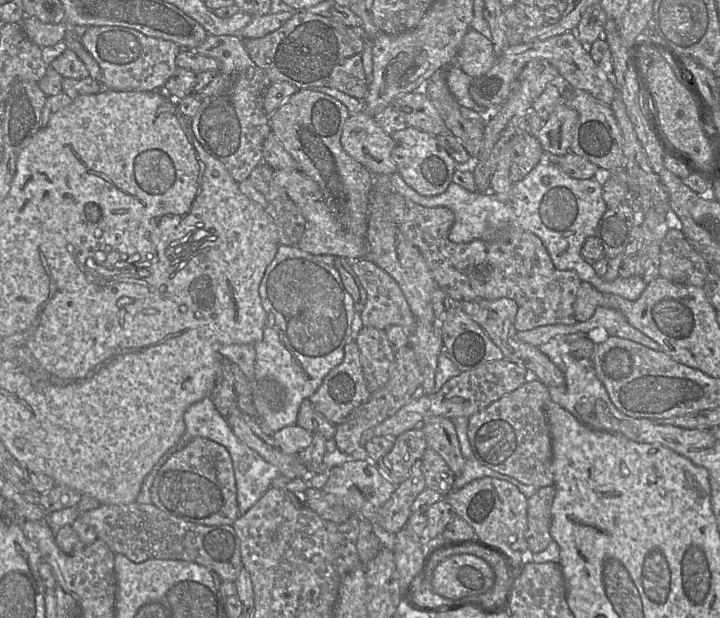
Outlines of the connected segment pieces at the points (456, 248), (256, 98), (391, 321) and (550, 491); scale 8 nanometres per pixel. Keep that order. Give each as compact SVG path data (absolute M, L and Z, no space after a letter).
M377 190L370 192L370 201L369 201L369 213L371 211L380 211L383 215L386 215L396 224L404 238L413 246L419 249L422 256L424 257L431 273L434 278L434 281L437 287L444 290L456 304L460 304L463 301L478 300L478 299L487 299L494 300L499 298L510 298L517 304L517 313L514 320L514 327L516 331L526 331L536 327L553 325L553 324L574 324L577 322L574 316L574 303L576 300L577 292L581 283L581 280L577 273L573 270L558 270L554 267L551 258L545 249L541 240L534 234L523 230L518 226L506 226L500 228L496 233L495 237L492 240L481 240L475 239L467 243L455 243L449 240L448 234L455 221L454 213L446 207L424 207L421 206L409 198L404 197L393 190Z
M208 35L206 39L200 45L195 47L194 49L188 49L188 50L194 50L196 53L199 53L201 55L215 58L219 62L219 73L220 73L220 82L219 82L218 88L214 91L214 93L211 96L208 96L201 101L199 110L197 111L195 116L191 118L191 128L192 128L193 134L195 138L197 139L197 141L201 144L201 146L210 155L212 155L221 163L223 163L223 165L226 167L226 169L228 170L232 178L237 183L240 183L246 180L249 177L251 171L255 167L257 167L260 163L263 162L263 151L262 151L263 143L271 132L270 126L269 126L270 116L267 116L267 114L264 111L263 100L264 100L266 89L270 85L271 81L265 75L265 73L252 61L246 49L244 48L242 39L238 35L218 35L218 36Z
M368 258L353 260L351 267L367 294L365 307L360 313L363 326L386 330L392 325L399 325L407 332L408 341L411 344L411 336L416 327L416 318L398 283L385 270Z
M553 485L540 487L527 499L527 529L525 538L532 553L545 550L552 540L550 535L551 506L555 495Z

